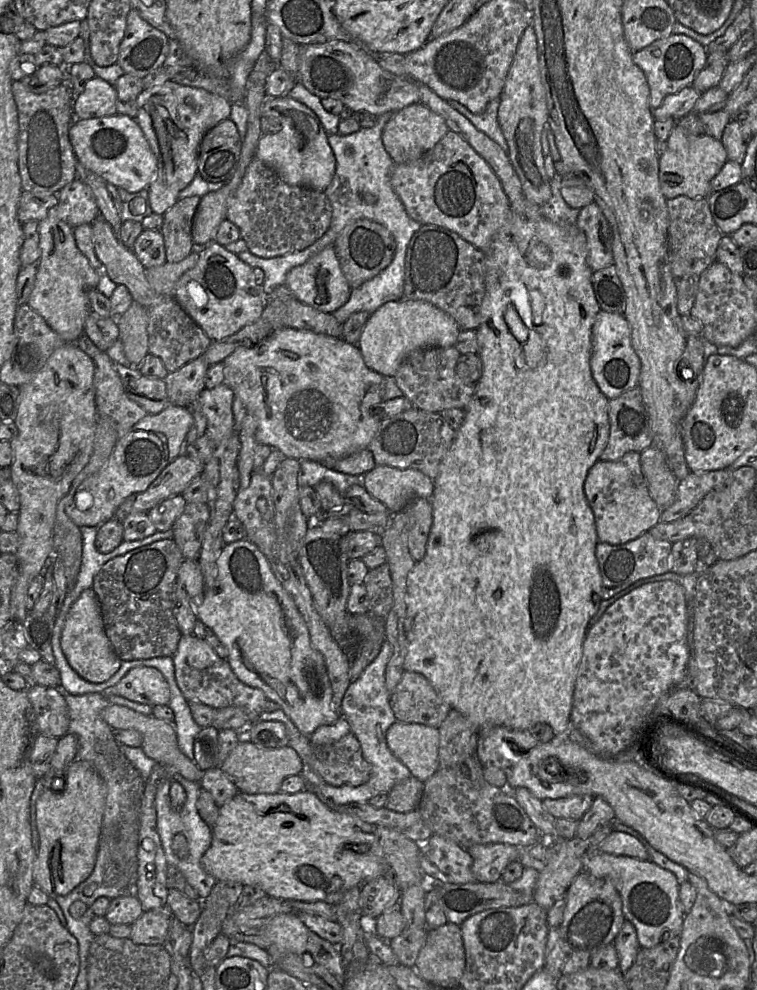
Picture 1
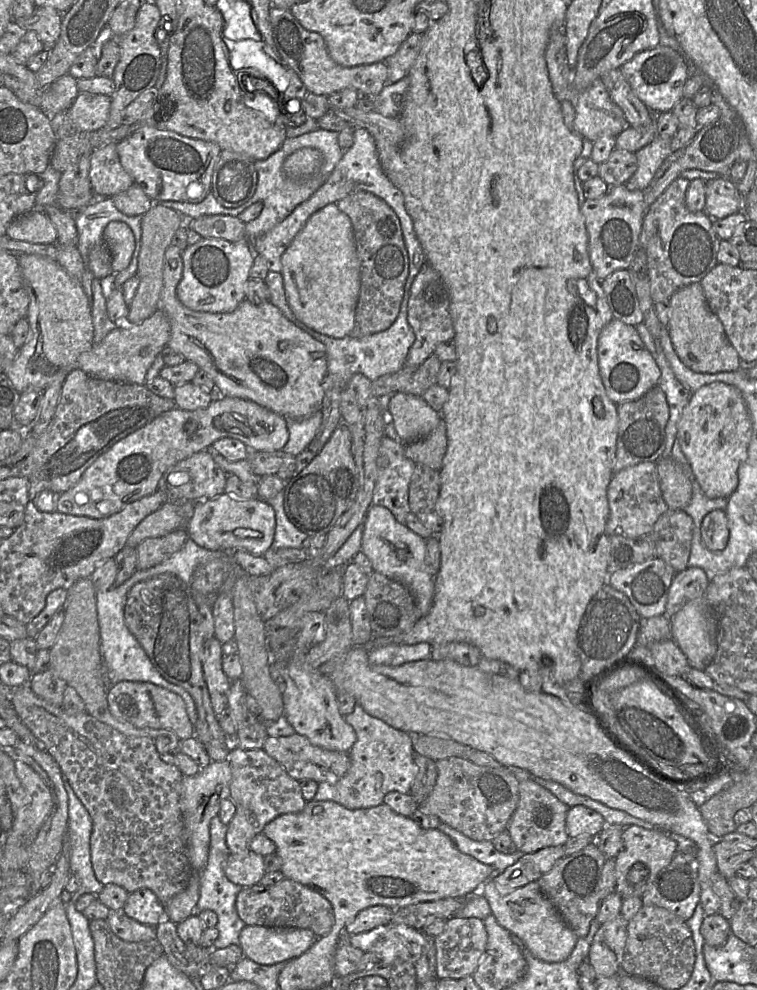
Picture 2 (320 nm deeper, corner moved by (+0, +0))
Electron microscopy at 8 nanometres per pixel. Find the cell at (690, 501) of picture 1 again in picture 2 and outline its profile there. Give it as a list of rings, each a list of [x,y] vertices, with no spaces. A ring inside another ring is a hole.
[[[669,509],[655,523],[650,537],[656,557],[661,558],[676,572],[685,570],[689,564],[693,520],[685,510]]]

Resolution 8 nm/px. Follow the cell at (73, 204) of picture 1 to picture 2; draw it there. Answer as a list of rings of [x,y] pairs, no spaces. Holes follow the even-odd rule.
[[[109,143],[93,152],[89,178],[93,193],[98,198],[112,198],[134,184],[133,178],[121,165],[117,143]]]

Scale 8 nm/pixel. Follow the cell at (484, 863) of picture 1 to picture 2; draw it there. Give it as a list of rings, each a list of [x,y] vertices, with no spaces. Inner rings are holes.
[[[533,780],[519,782],[518,788],[518,804],[506,829],[517,850],[530,854],[543,848],[565,845],[569,839],[565,827],[568,806]]]

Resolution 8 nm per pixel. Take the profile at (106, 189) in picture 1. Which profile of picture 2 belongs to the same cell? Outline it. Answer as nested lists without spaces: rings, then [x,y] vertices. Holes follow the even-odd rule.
[[[35,6],[31,16],[13,19],[27,31],[34,31],[45,48],[51,49],[60,36],[62,13],[52,7]]]

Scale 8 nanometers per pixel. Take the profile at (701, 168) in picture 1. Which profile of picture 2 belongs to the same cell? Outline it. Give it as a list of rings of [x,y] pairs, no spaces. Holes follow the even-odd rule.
[[[624,184],[609,187],[605,195],[586,199],[581,206],[588,234],[590,262],[600,282],[617,270],[629,269],[640,247],[639,237],[647,211],[643,191],[630,190]]]

